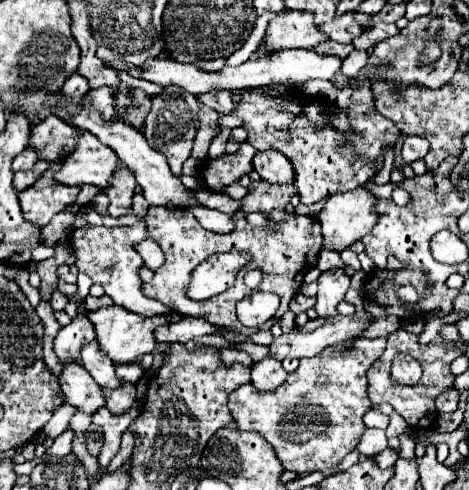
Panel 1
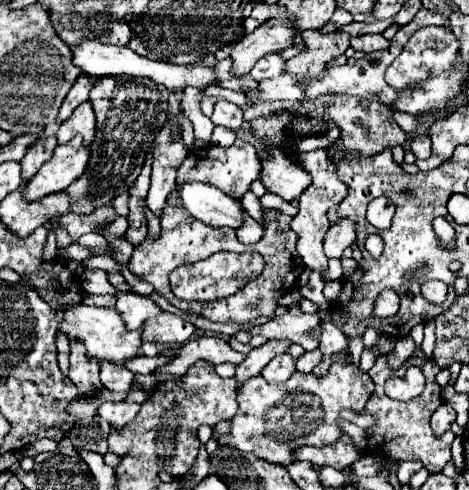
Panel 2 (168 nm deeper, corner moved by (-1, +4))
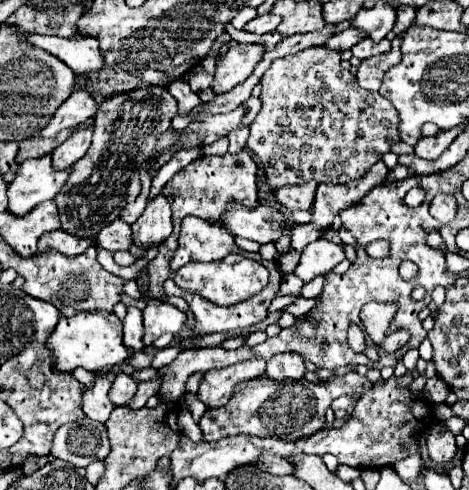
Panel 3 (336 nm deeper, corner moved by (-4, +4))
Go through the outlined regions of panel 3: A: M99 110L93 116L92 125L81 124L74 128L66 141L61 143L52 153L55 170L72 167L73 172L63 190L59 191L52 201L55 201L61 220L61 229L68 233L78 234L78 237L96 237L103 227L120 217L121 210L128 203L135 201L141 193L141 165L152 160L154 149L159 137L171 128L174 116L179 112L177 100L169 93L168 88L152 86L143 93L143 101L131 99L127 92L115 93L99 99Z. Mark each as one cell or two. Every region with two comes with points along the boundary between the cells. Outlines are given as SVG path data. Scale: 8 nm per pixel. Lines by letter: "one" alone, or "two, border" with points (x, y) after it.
A: two, border (92, 125), (90, 145), (72, 166)

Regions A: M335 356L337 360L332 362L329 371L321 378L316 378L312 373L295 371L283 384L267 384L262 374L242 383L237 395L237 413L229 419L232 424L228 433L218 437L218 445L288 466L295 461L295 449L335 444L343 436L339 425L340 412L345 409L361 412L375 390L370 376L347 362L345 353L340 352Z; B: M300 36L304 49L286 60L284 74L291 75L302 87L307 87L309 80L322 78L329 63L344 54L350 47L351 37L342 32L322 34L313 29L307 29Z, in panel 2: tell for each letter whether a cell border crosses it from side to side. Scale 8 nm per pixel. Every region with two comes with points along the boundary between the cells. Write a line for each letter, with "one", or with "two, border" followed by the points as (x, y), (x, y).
A: one
B: one

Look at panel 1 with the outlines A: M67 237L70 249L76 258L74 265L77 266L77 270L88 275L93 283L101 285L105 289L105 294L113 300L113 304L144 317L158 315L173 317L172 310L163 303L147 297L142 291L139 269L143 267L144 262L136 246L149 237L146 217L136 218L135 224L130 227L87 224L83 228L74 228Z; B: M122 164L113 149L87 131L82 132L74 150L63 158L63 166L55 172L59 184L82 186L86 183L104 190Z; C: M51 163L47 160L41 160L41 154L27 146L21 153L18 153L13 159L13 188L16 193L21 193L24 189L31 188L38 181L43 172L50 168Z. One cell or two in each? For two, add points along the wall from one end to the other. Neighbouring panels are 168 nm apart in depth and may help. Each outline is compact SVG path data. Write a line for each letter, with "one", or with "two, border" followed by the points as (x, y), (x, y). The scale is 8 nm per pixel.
A: one
B: one
C: two, border (40, 160), (30, 168), (14, 172)

